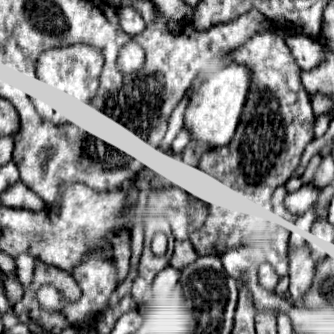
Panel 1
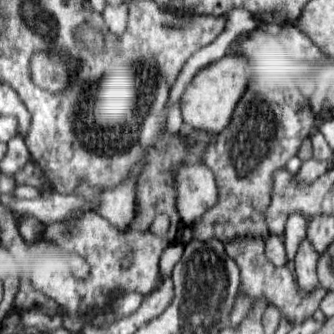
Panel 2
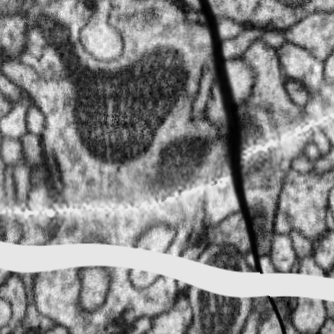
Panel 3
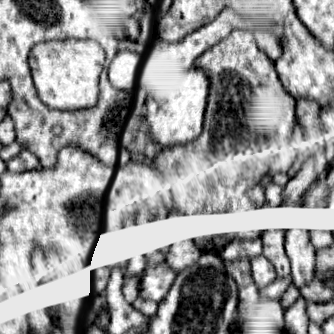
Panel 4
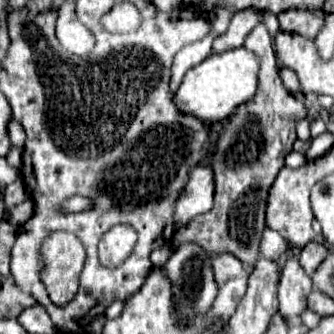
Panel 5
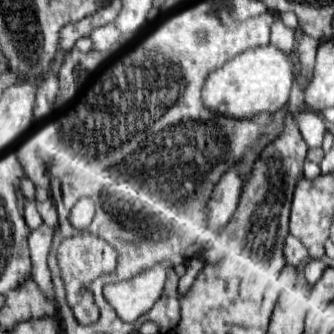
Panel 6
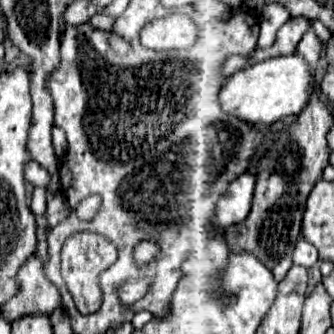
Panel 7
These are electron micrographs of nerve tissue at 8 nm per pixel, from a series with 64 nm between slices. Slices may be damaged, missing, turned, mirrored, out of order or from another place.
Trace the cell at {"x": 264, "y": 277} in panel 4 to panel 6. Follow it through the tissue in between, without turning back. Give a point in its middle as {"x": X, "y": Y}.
{"x": 294, "y": 252}

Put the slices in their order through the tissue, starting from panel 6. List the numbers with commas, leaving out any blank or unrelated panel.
6, 7, 5, 3, 2, 1, 4

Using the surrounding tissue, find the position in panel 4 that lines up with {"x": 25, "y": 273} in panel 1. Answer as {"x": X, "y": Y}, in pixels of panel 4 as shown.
{"x": 38, "y": 257}

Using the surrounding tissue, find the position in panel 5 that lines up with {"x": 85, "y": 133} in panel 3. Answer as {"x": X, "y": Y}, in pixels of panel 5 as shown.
{"x": 60, "y": 136}

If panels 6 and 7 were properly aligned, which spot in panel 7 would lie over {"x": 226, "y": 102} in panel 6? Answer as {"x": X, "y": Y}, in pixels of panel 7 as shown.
{"x": 252, "y": 102}

